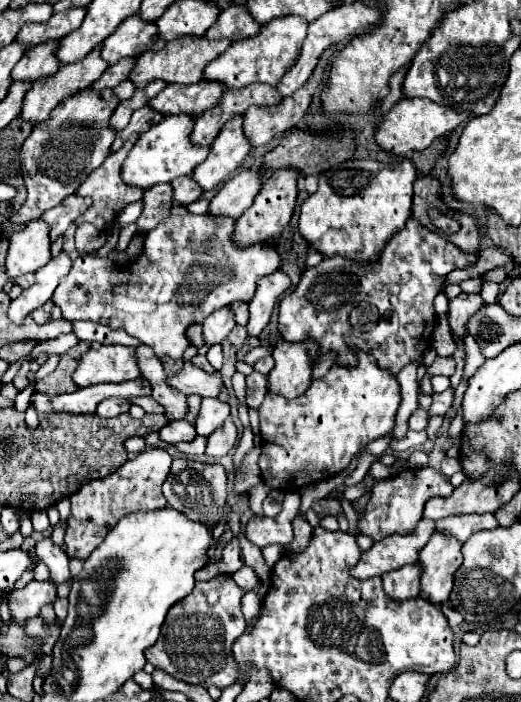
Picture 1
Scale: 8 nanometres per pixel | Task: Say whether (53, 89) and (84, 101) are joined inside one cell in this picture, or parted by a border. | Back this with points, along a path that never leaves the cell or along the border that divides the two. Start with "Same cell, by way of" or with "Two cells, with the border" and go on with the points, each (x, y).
Two cells, with the border (33, 127), (37, 127), (39, 124), (42, 124), (42, 121), (48, 120), (51, 112), (59, 104), (62, 104), (63, 100), (90, 88)

